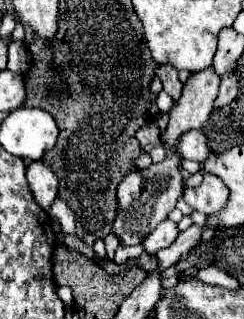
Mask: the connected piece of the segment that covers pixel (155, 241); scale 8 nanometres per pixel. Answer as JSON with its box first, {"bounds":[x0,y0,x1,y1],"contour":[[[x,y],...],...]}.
{"bounds":[144,221,178,255],"contour":[[[162,221],[146,239],[144,239],[144,251],[146,253],[150,253],[150,255],[156,255],[160,249],[164,249],[164,247],[168,247],[168,245],[172,245],[172,241],[178,237],[178,227],[176,227],[176,223],[172,223],[172,221]]]}

